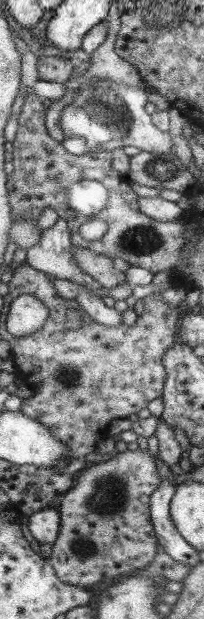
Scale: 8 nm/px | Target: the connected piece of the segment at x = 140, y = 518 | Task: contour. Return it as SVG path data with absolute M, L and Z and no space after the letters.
M139 449L117 453L104 463L88 464L77 473L76 482L63 494L58 507L61 525L49 557L58 578L85 589L101 579L130 576L147 568L155 555L150 495L158 487L155 459Z

